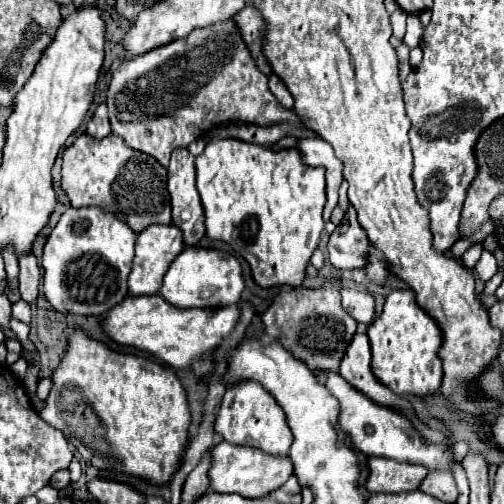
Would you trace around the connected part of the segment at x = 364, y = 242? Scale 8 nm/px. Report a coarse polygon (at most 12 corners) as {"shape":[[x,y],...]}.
{"shape":[[348,204],[328,238],[334,268],[362,268],[368,236]]}

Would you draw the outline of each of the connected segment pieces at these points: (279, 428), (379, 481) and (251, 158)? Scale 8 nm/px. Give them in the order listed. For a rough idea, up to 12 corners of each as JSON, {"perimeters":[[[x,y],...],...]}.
{"perimeters":[[[252,380],[226,390],[214,430],[288,456],[284,410]],[[370,458],[366,490],[410,492],[424,466]],[[236,138],[196,156],[206,236],[300,286],[324,170]]]}

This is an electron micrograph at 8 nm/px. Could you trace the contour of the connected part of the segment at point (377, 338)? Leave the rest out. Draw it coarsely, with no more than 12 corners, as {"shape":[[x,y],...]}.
{"shape":[[410,288],[368,328],[372,372],[394,394],[442,384],[438,322]]}

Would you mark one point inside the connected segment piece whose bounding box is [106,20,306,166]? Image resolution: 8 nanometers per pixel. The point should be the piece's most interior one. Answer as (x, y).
(155, 101)

